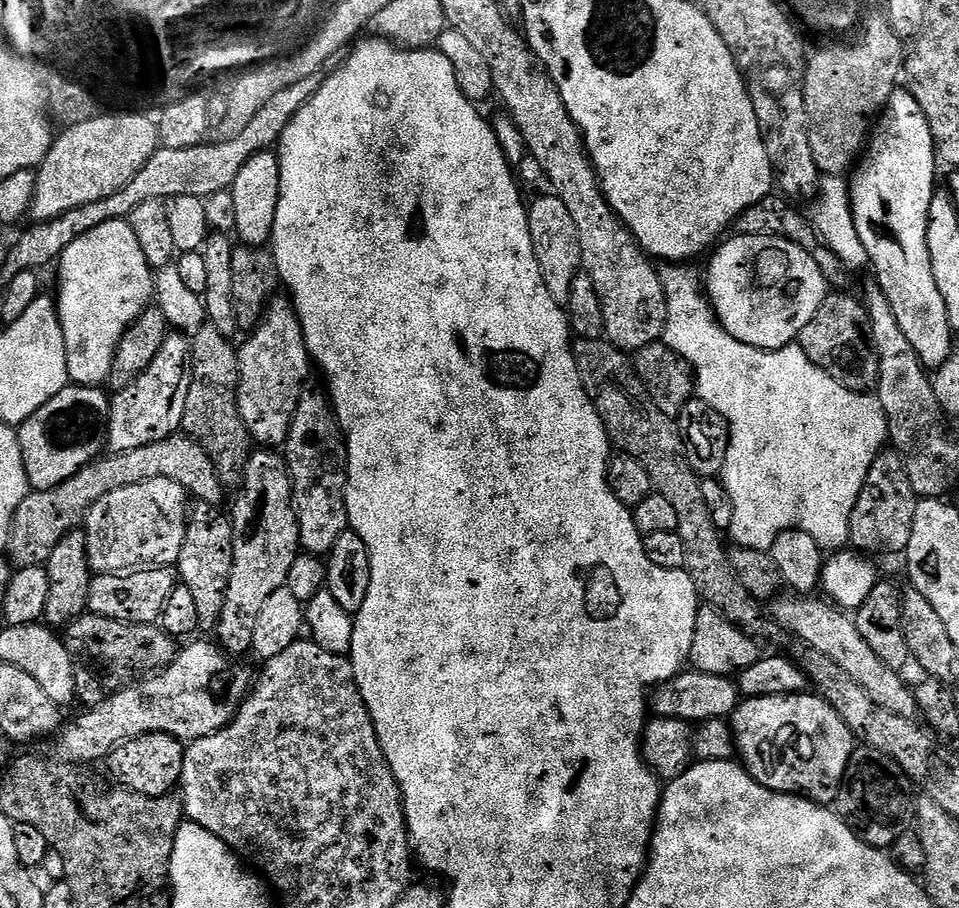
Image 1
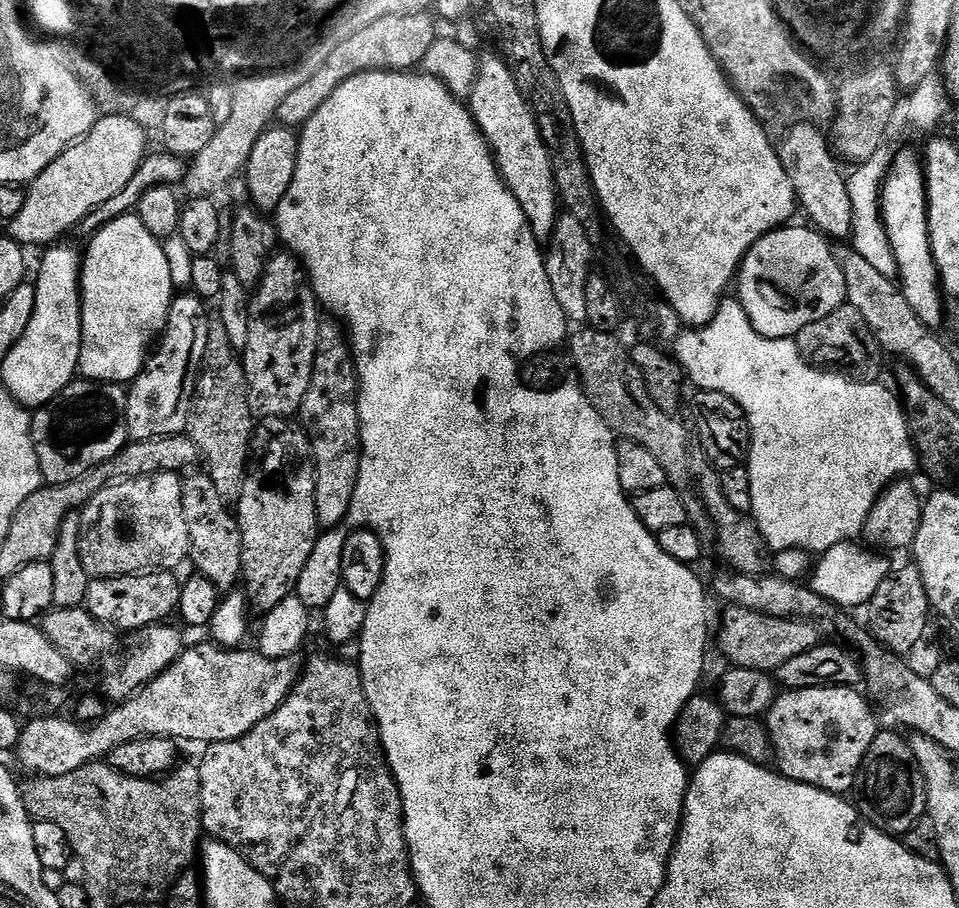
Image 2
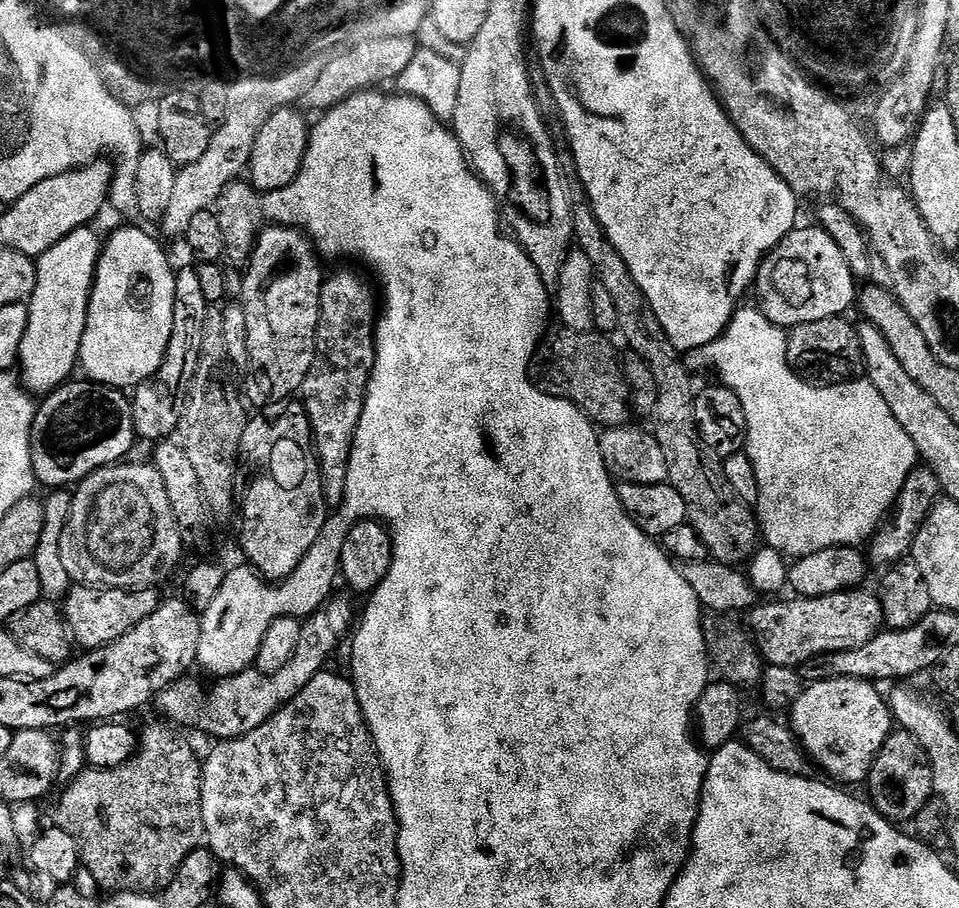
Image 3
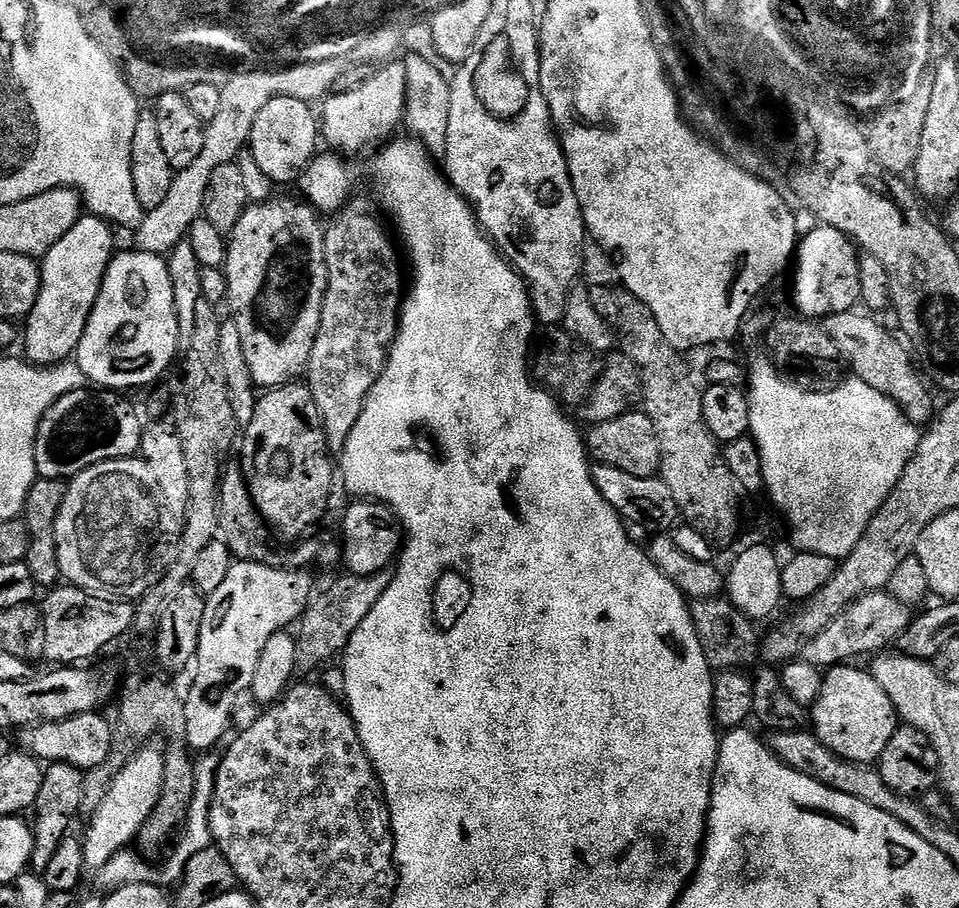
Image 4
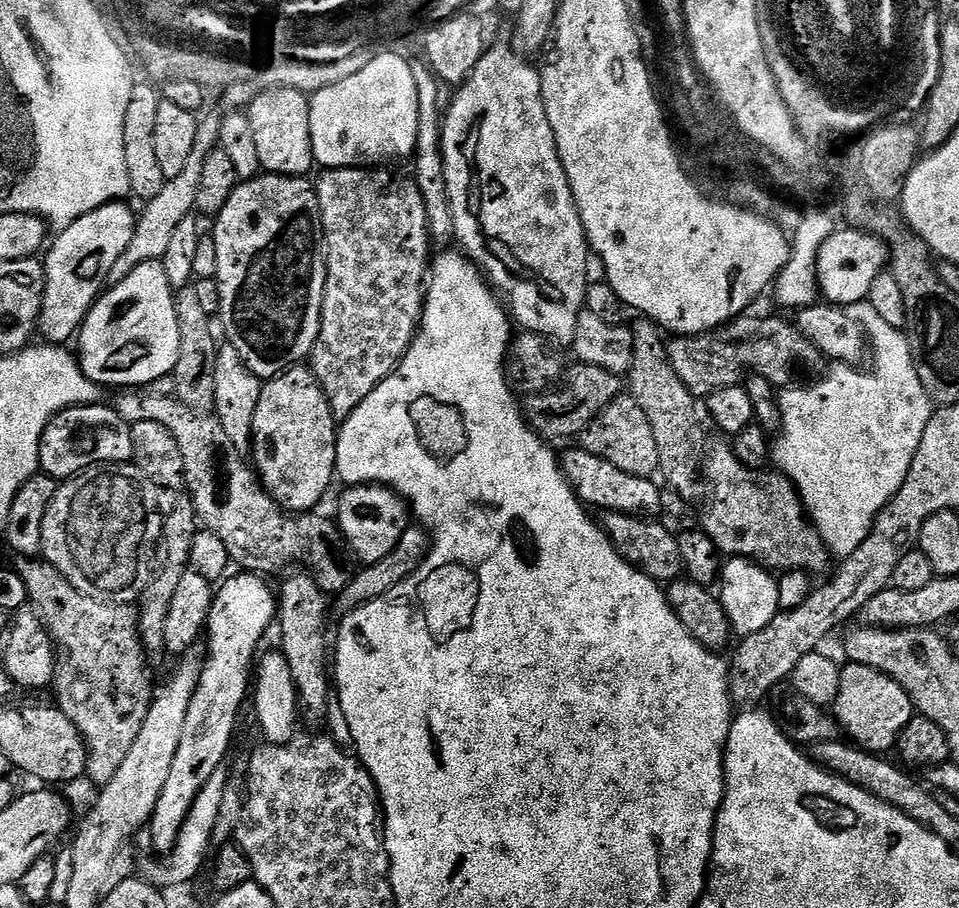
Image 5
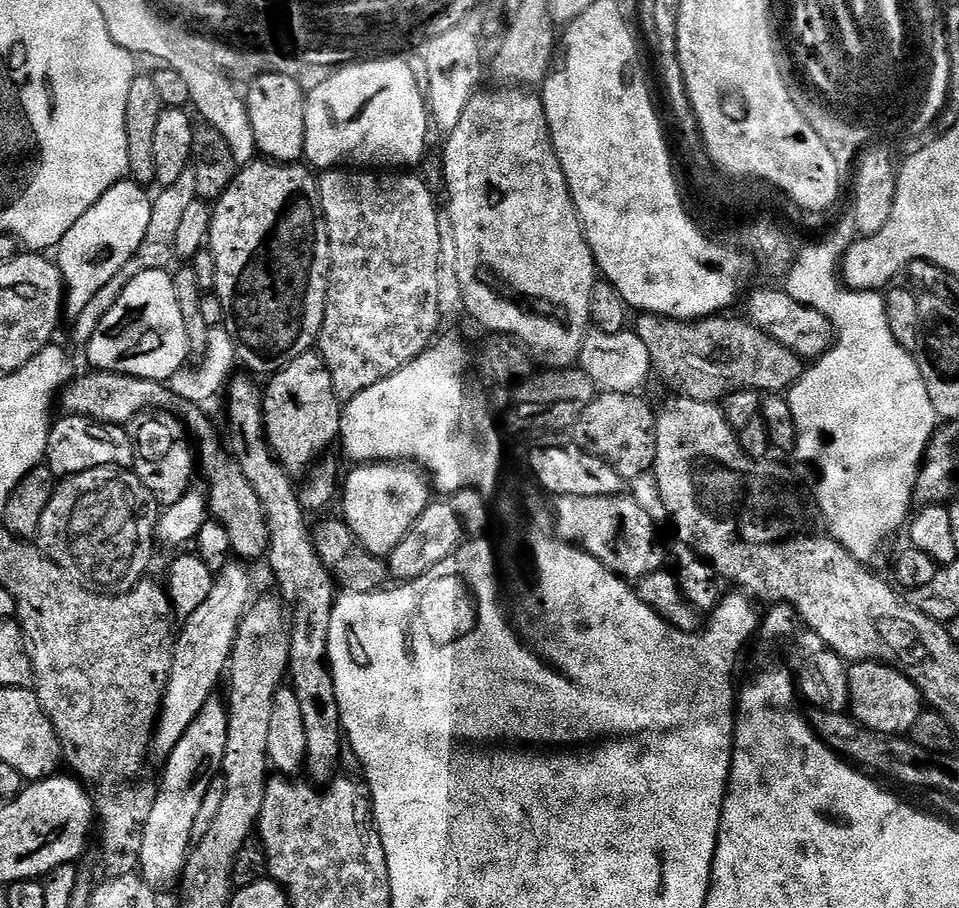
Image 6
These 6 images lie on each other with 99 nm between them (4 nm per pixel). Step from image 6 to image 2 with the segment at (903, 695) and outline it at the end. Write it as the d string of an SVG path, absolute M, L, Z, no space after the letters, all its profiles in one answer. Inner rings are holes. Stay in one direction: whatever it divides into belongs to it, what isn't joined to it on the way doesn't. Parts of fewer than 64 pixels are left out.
M807 688L784 690L777 695L772 708L766 713L766 723L774 764L780 775L824 792L848 794L855 789L856 778L864 767L864 759L878 731L876 716L872 713L873 705L869 697L861 692L856 688Z

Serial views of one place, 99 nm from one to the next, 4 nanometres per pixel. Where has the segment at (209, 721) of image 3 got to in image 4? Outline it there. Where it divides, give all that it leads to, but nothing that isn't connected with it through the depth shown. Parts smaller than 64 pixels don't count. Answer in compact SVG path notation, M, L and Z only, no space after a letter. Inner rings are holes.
M388 570L369 576L343 575L334 577L321 592L319 589L313 595L298 621L300 632L295 633L297 673L312 672L331 656L339 657L347 648L354 630L362 626L362 618L366 618L366 614L374 610L374 602L386 594L393 577L393 573Z

